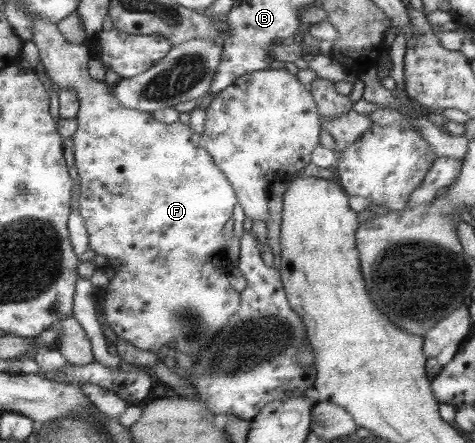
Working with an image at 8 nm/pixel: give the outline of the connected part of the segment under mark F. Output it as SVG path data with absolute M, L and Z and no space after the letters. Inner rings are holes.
M36 16L36 20L34 20L34 39L32 40L39 47L41 61L47 75L60 86L60 90L64 90L64 88L74 90L78 94L78 100L80 100L80 111L77 115L78 128L72 135L74 166L80 180L79 213L88 233L88 249L106 257L108 268L112 268L116 272L116 276L110 280L108 286L100 290L95 297L95 301L98 302L98 309L95 309L95 311L100 311L96 312L97 322L99 324L101 321L106 322L117 338L125 340L126 343L128 341L138 349L155 353L162 345L169 345L171 353L179 350L190 357L194 357L194 353L200 352L200 350L204 350L204 346L210 345L210 340L217 336L222 327L227 325L229 318L241 305L239 293L234 293L230 289L230 285L226 287L226 277L224 277L226 273L220 273L221 270L216 269L218 261L222 257L227 257L226 253L222 251L222 245L224 245L222 227L228 221L228 217L232 215L232 207L236 205L237 197L234 197L235 191L232 191L232 184L213 162L209 152L205 149L200 134L194 132L187 125L183 125L179 120L174 121L174 123L160 123L160 121L153 119L152 113L122 107L118 99L114 97L111 87L104 86L103 81L94 80L89 73L93 52L85 42L80 44L71 43L60 31L59 24L50 22L46 18L40 18L40 16Z

